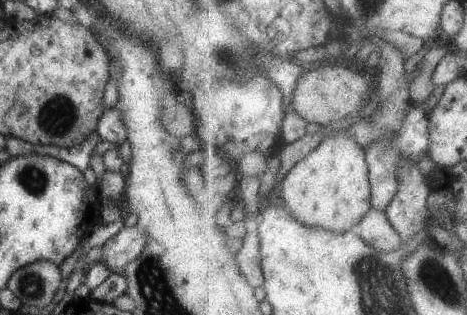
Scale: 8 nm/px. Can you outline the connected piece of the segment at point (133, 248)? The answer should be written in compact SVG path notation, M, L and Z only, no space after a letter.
M124 226L108 238L103 247L101 262L113 273L123 274L124 267L145 249L146 233L136 226Z

